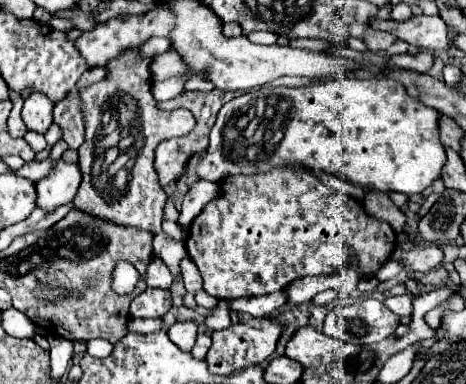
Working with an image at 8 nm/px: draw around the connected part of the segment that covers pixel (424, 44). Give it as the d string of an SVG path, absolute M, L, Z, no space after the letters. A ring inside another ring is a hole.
M412 16L406 22L394 22L394 20L372 20L372 28L386 30L396 34L398 40L404 40L412 46L418 46L420 50L434 50L434 52L446 52L450 48L448 38L448 26L440 16Z

